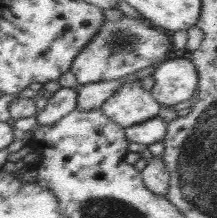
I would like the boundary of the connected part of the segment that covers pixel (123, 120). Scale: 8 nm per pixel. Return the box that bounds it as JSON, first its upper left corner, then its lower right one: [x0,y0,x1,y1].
[100,79,161,128]

